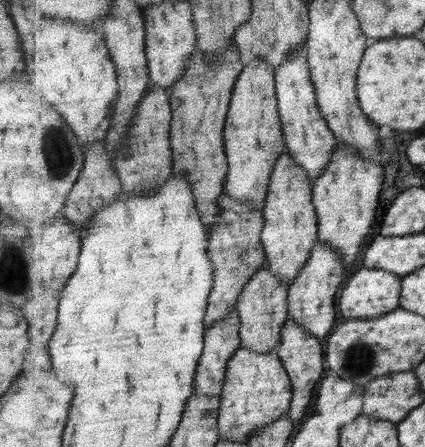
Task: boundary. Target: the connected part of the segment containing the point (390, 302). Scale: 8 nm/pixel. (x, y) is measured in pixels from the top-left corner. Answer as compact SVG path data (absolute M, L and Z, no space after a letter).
M357 266L355 274L348 277L346 287L342 290L339 299L341 314L352 319L378 319L401 305L401 291L402 280L399 275L383 269Z

